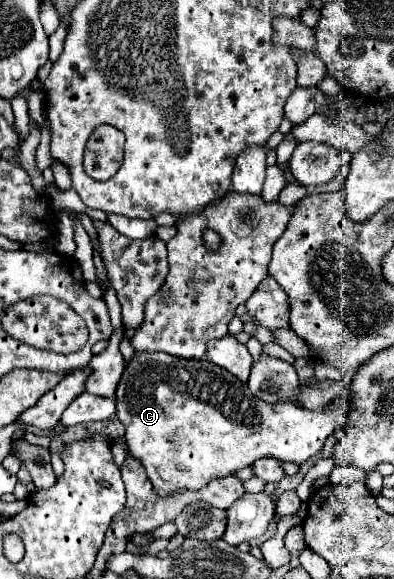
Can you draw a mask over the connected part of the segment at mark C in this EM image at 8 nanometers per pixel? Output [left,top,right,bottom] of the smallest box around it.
[115,352,351,496]

